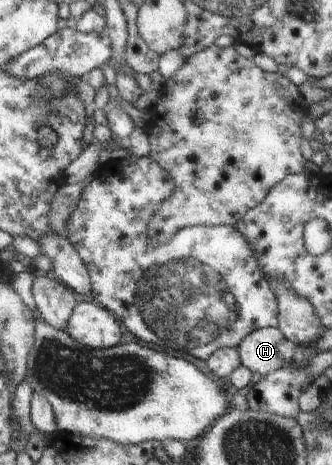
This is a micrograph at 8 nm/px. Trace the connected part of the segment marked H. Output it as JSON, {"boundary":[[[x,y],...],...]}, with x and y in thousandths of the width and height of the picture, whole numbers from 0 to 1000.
{"boundary":[[[801,703],[753,716],[714,751],[729,785],[771,811],[798,811],[873,785],[898,748],[904,742],[864,729],[840,705]]]}

